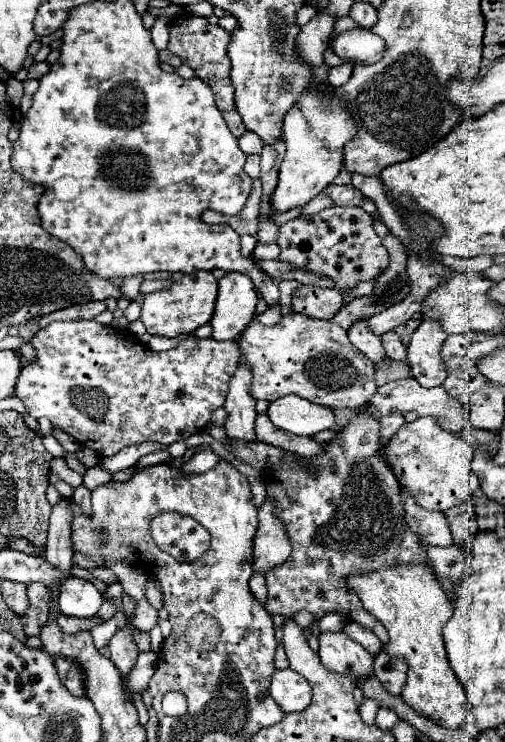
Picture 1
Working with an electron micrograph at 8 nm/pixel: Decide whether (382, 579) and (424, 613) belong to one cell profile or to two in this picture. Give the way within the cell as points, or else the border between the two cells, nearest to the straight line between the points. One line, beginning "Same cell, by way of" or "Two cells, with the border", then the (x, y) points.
Same cell, by way of (413, 586)

